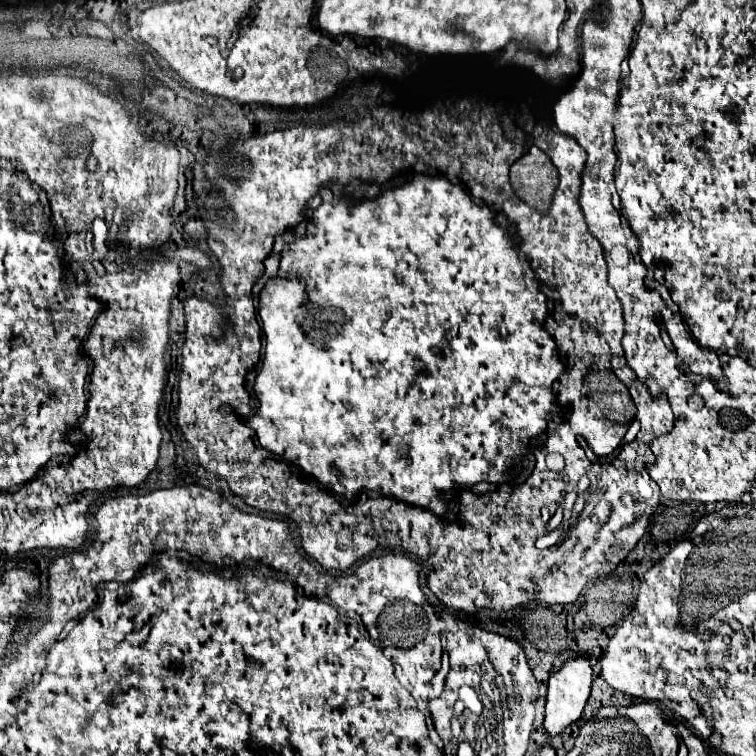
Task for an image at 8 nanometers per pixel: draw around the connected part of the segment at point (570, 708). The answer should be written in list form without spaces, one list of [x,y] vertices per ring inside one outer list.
[[[588,653],[578,655],[576,659],[568,659],[552,677],[550,677],[550,687],[548,687],[548,697],[546,697],[546,731],[550,735],[558,735],[566,725],[574,723],[580,719],[582,709],[590,697],[592,691],[592,667],[590,667],[590,657]]]

